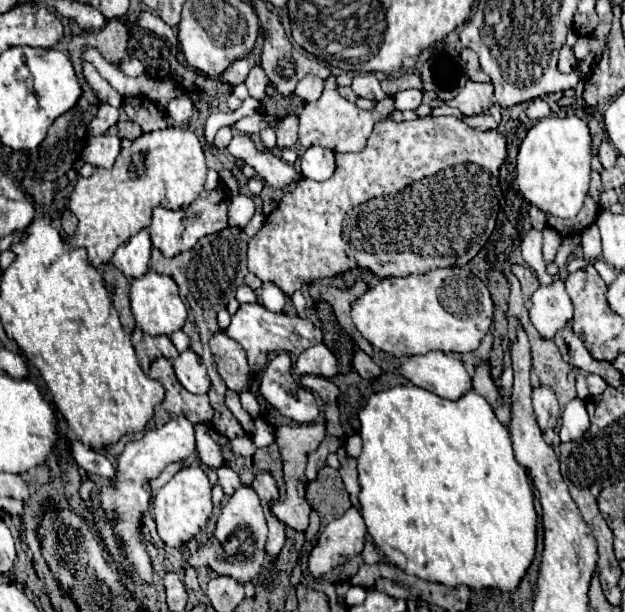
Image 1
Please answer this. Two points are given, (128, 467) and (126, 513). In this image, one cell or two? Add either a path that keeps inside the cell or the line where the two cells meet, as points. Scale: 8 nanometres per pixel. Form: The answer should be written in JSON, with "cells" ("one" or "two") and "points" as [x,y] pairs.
{"cells":"one","points":[[138,483]]}

